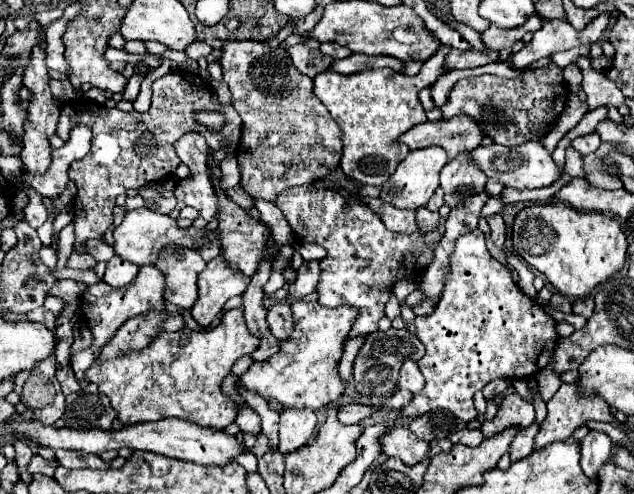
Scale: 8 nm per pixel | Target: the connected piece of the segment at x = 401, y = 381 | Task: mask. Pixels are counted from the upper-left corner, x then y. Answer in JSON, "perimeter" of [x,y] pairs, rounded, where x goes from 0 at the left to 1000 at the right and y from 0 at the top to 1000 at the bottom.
{"perimeter":[[[637,731],[634,747],[631,747],[631,763],[625,775],[631,787],[644,787],[650,796],[659,796],[662,787],[669,787],[669,763],[659,747],[659,739],[653,731]]]}

